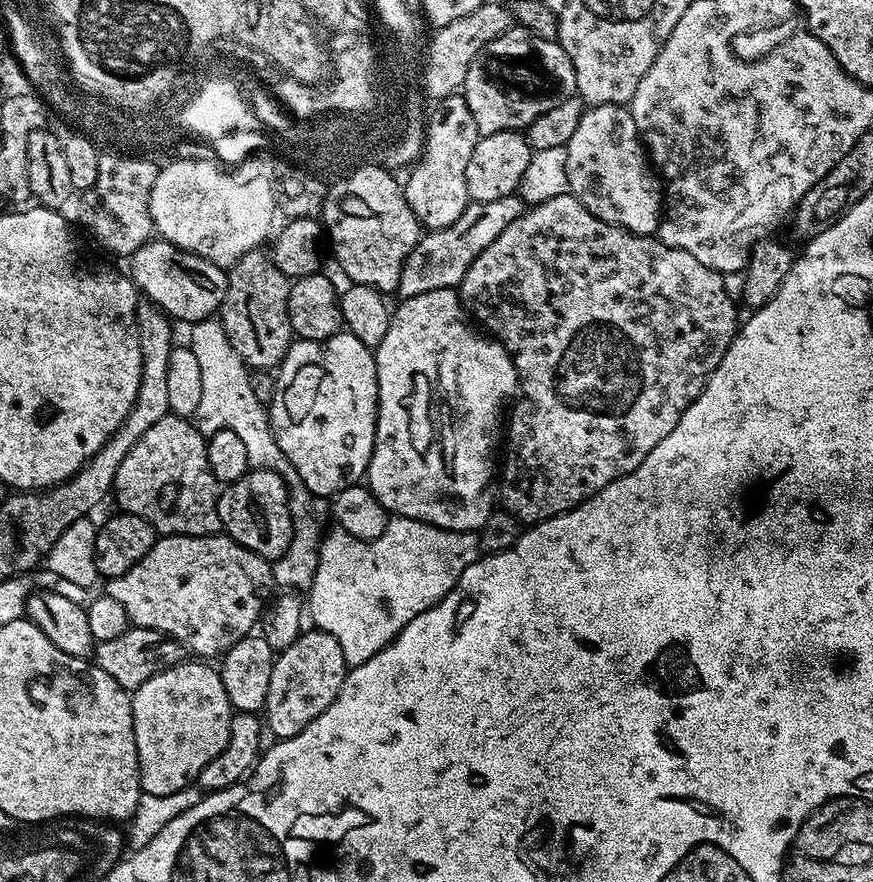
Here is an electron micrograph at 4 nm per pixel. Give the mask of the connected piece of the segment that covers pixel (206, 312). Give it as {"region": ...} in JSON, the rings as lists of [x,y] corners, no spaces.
{"region":[[[153,238],[130,257],[130,279],[161,312],[177,321],[195,322],[219,313],[227,292],[228,272],[197,252],[186,252],[163,238]]]}

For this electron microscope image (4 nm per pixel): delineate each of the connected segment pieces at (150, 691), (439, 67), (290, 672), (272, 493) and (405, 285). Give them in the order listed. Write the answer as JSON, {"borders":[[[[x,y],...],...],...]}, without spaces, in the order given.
{"borders":[[[[181,662],[173,668],[164,668],[155,672],[142,686],[132,693],[132,717],[134,718],[134,742],[138,746],[138,762],[140,763],[140,786],[150,794],[174,794],[178,790],[189,787],[199,781],[200,772],[222,750],[226,750],[226,742],[230,738],[230,722],[234,709],[230,698],[226,698],[226,686],[222,686],[222,678],[215,667],[208,662]]],[[[486,2],[478,6],[474,14],[466,14],[466,18],[454,18],[454,22],[435,29],[432,33],[434,42],[432,61],[425,64],[423,95],[429,101],[432,99],[432,102],[457,95],[463,89],[464,79],[470,70],[470,62],[474,62],[477,53],[483,52],[486,45],[507,32],[513,24],[512,13],[505,5],[503,8],[500,4]]],[[[319,630],[311,631],[301,631],[290,646],[275,653],[272,662],[262,720],[276,740],[294,738],[294,734],[306,730],[338,698],[338,690],[342,690],[342,682],[348,676],[349,666],[346,658],[342,658],[338,638]]],[[[252,468],[233,484],[225,484],[219,489],[216,505],[220,527],[234,542],[246,546],[254,554],[271,562],[279,560],[292,537],[288,486],[277,472],[269,468]]],[[[513,194],[506,198],[494,198],[494,202],[470,202],[466,210],[456,222],[445,228],[428,230],[420,237],[420,241],[410,250],[410,254],[404,259],[402,274],[400,275],[401,297],[426,294],[430,290],[442,290],[443,288],[459,289],[466,270],[510,226],[510,222],[517,220],[526,210],[526,205],[519,195]]]]}

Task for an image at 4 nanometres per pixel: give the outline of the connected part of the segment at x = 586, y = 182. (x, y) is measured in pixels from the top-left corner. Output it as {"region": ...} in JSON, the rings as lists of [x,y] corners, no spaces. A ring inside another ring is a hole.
{"region":[[[593,104],[585,107],[566,150],[568,191],[590,214],[639,236],[655,236],[662,219],[662,184],[655,171],[648,172],[650,160],[631,111],[622,104]]]}

